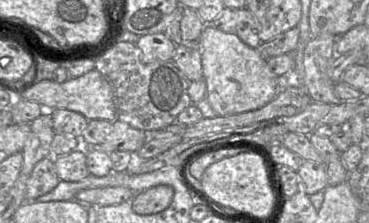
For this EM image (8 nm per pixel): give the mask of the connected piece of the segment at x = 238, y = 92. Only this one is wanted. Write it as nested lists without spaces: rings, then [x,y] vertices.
[[[205,25],[199,37],[206,98],[220,116],[235,115],[259,109],[272,100],[278,91],[272,74],[256,48],[246,45],[235,33],[226,33]]]

